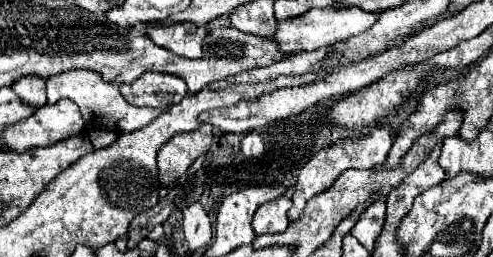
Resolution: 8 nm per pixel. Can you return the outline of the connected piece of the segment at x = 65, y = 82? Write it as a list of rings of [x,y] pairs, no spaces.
[[[73,69],[73,71],[59,73],[59,75],[47,79],[47,101],[57,103],[63,97],[67,97],[79,105],[81,115],[87,125],[105,125],[105,127],[113,129],[115,133],[129,133],[129,131],[141,129],[161,115],[161,109],[129,105],[123,99],[119,85],[103,81],[103,77],[99,77],[99,73],[87,71],[87,69]]]

